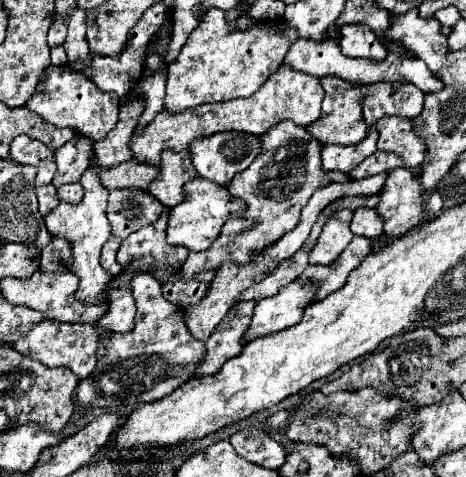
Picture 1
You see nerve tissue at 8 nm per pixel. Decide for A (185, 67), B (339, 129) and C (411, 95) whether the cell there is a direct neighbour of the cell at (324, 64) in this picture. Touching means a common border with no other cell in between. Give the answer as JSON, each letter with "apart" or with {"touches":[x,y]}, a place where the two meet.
{"A":{"touches":[289,50]},"B":{"touches":[344,79]},"C":{"touches":[399,82]}}

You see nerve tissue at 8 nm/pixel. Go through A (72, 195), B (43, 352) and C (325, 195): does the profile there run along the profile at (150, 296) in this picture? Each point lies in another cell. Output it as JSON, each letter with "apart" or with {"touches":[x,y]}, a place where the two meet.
{"A":"apart","B":{"touches":[91,371]},"C":{"touches":[189,329]}}

